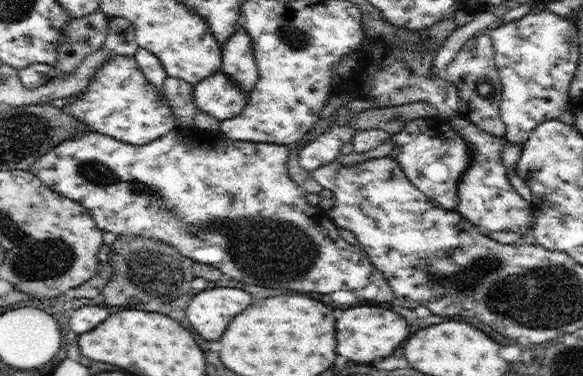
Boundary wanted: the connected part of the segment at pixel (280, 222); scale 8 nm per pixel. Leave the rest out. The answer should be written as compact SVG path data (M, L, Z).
M83 124L82 130L77 132L69 139L62 141L57 147L47 150L41 157L38 157L30 167L30 172L36 175L47 184L53 191L74 199L81 203L85 209L89 210L93 221L103 231L110 231L118 236L139 236L159 240L175 247L181 255L216 267L229 275L235 281L241 283L253 283L253 285L263 285L263 287L275 287L275 289L287 289L287 291L301 291L301 293L335 293L341 289L347 291L355 291L355 295L361 301L393 301L393 291L387 283L387 279L383 277L381 271L377 271L377 267L371 263L367 252L359 245L349 244L345 239L341 238L337 226L334 221L329 218L327 205L320 204L311 205L307 201L307 192L295 181L288 172L288 159L291 149L286 145L275 145L272 143L257 143L253 141L239 141L223 137L220 133L212 133L209 130L201 130L196 126L175 127L168 131L162 138L154 139L151 143L140 145L131 145L111 137L103 135L98 131L92 130L89 126Z

